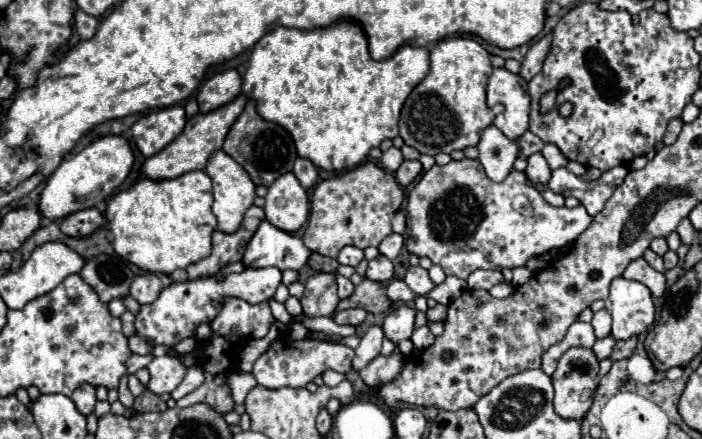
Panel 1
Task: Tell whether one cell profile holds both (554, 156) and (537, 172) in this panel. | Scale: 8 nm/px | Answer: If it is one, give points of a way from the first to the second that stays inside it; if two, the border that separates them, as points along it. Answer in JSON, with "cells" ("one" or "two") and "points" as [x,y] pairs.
{"cells":"two","points":[[542,152],[542,155],[544,155],[544,157],[546,158],[548,165],[551,167],[551,170]]}

